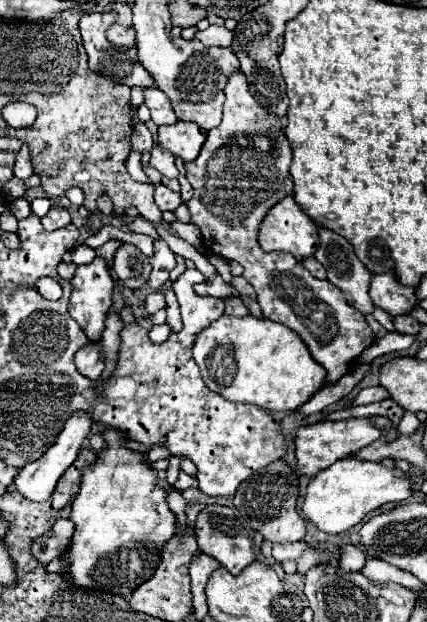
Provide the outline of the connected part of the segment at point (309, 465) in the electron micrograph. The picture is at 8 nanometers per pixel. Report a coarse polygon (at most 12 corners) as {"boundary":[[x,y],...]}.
{"boundary":[[367,419],[323,421],[295,437],[299,469],[315,477],[379,437]]}

